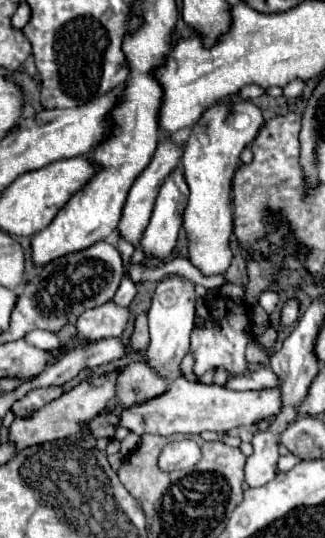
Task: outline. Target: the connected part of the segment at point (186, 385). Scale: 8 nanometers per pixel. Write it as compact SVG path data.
M176 377L168 391L150 403L142 403L138 407L130 407L122 411L120 425L128 427L136 435L154 433L154 435L172 435L172 433L202 433L216 431L226 433L232 427L252 425L270 415L278 415L282 409L282 393L278 387L258 389L258 391L226 391L218 385L192 383L184 377Z

